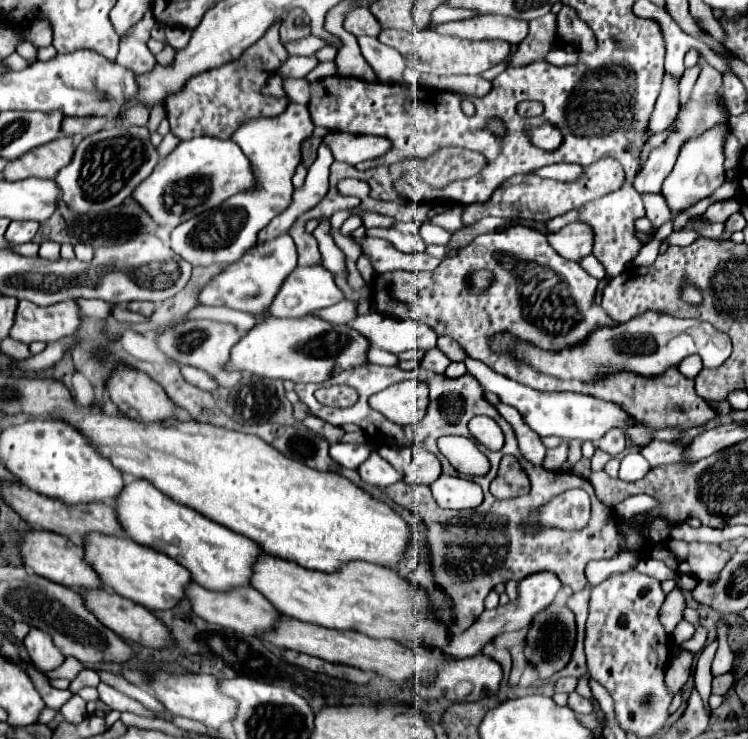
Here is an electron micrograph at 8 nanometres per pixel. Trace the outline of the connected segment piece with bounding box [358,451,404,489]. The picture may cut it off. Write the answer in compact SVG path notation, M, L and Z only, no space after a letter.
M372 451L372 455L364 461L364 465L358 467L358 473L360 473L362 481L382 487L382 489L404 479L404 475L400 471L396 471L388 461L384 461L378 455L378 451Z

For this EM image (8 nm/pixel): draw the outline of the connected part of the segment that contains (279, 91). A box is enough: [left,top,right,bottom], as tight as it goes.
[262,73,286,97]

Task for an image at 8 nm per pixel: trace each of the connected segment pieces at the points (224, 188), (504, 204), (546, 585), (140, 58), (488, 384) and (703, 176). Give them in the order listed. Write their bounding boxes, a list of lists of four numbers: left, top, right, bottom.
[[132,135,256,227],[462,159,624,225],[444,571,562,657],[116,11,156,75],[464,359,652,447],[662,119,732,213]]

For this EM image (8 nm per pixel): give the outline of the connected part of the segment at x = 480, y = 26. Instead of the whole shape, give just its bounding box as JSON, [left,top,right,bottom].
[434,15,528,45]

